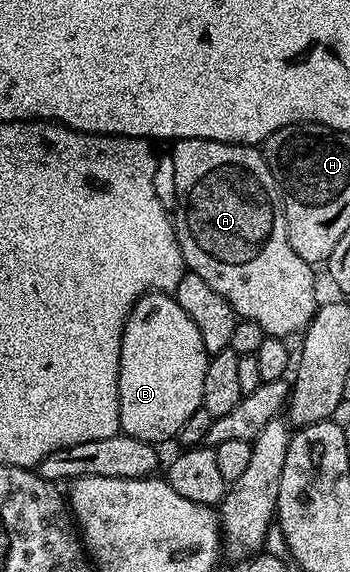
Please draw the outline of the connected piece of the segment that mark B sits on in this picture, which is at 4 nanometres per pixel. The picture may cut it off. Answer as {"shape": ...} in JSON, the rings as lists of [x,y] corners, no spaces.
{"shape":[[[151,291],[148,295],[141,295],[130,310],[120,341],[118,426],[121,434],[155,445],[162,445],[165,439],[173,440],[186,417],[202,406],[204,369],[208,369],[208,353],[204,349],[204,341],[200,341],[200,329],[196,329],[192,319],[184,313],[184,309],[180,309],[173,294]]]}

